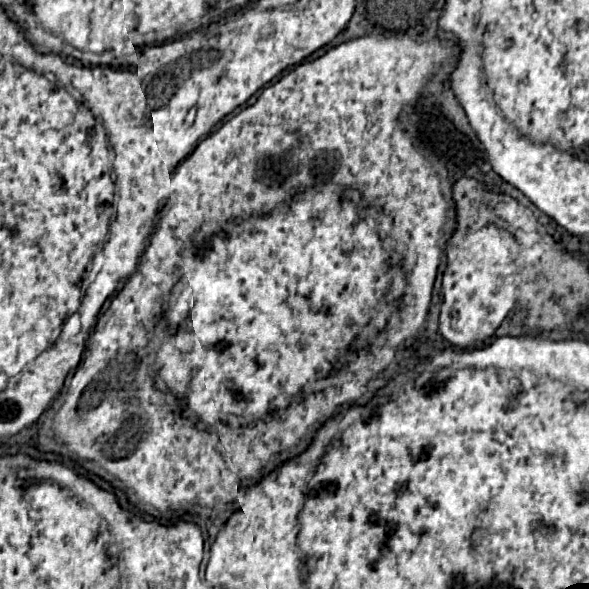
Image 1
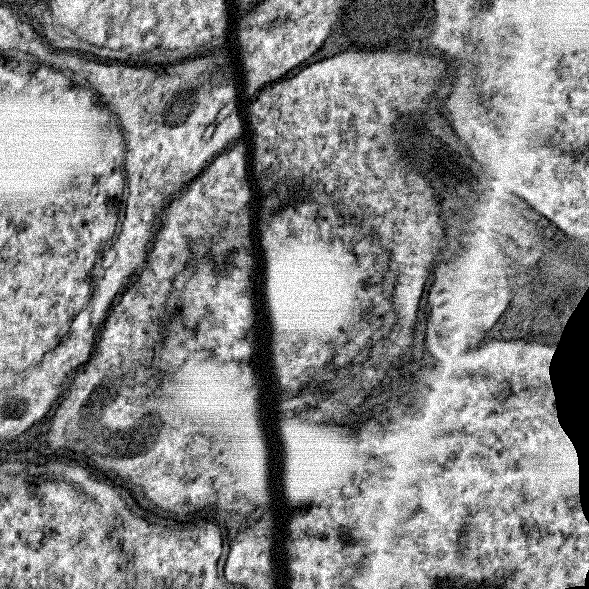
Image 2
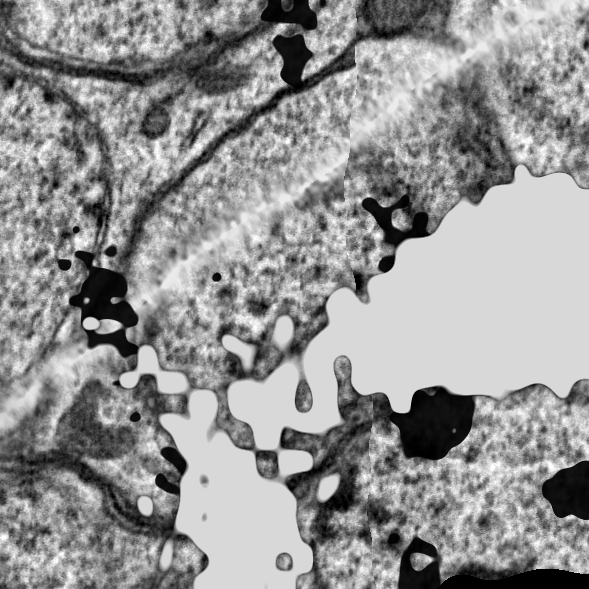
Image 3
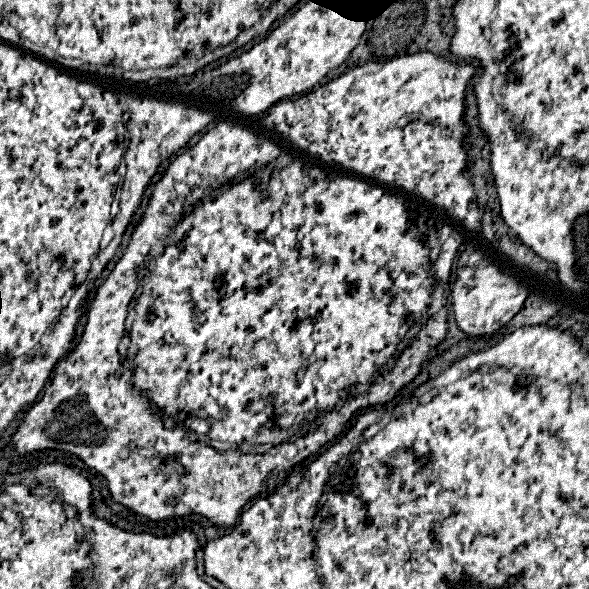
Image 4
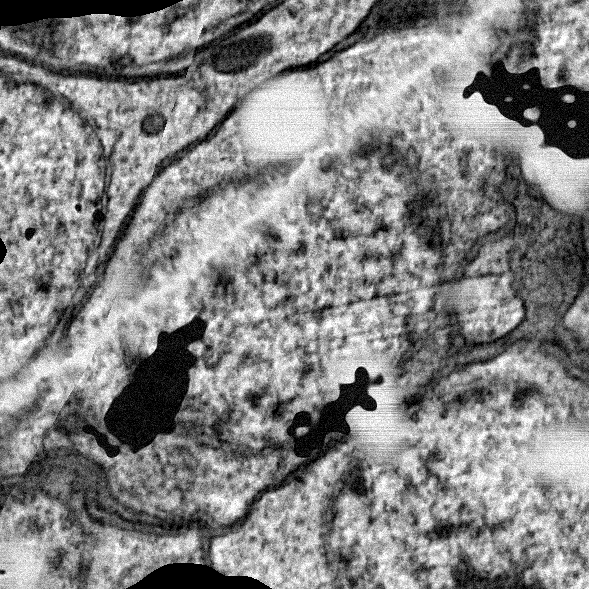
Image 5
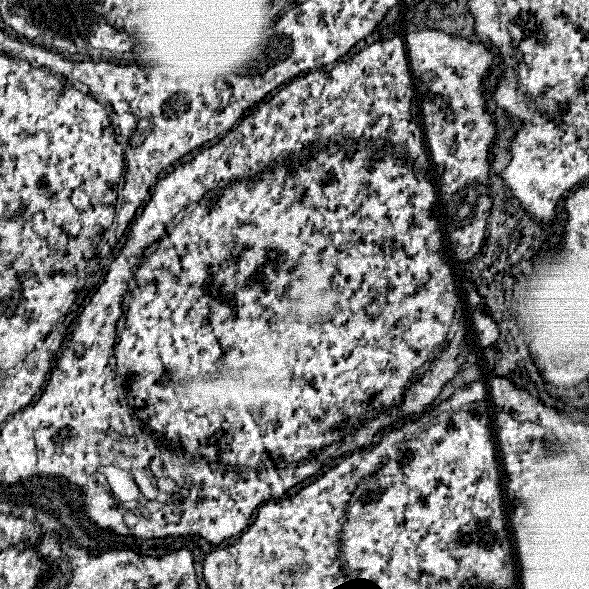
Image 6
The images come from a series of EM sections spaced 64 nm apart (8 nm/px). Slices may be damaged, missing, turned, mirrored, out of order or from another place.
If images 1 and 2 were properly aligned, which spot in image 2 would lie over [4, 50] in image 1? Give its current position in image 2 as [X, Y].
[19, 46]

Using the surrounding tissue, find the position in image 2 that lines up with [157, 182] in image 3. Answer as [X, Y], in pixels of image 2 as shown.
[176, 173]

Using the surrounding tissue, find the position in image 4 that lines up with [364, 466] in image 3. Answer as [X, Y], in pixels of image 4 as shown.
[362, 448]

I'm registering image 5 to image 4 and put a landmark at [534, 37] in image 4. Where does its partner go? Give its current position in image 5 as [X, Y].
[548, 12]

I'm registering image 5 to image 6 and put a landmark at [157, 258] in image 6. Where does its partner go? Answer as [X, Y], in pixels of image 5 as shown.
[149, 254]

